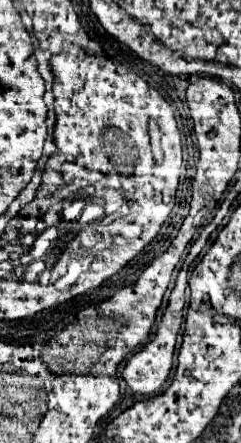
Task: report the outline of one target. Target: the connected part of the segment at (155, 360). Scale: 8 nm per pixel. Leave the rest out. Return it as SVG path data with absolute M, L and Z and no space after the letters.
M214 218L209 224L207 224L201 231L199 237L190 246L190 252L188 257L183 262L182 269L180 269L180 275L178 275L178 283L176 287L172 289L170 293L170 299L168 299L168 307L162 315L162 321L156 329L156 335L152 337L152 341L148 341L138 353L134 353L124 371L122 371L122 377L124 381L128 383L128 387L136 393L146 393L146 395L152 395L152 393L158 393L162 389L162 385L166 383L168 379L168 373L172 369L172 357L174 357L174 347L176 347L176 337L178 337L178 329L180 329L180 323L182 323L182 315L184 315L184 305L186 305L186 280L189 280L188 268L191 263L198 257L198 253L207 244L214 229L218 227L223 218Z

